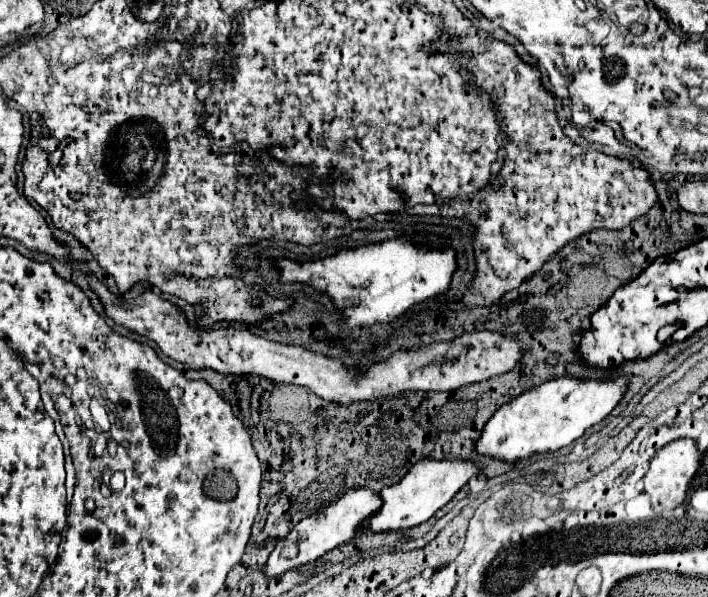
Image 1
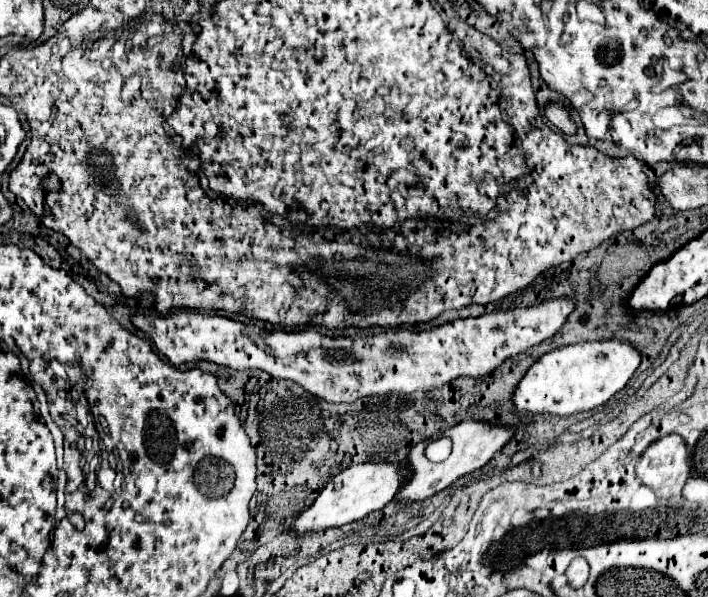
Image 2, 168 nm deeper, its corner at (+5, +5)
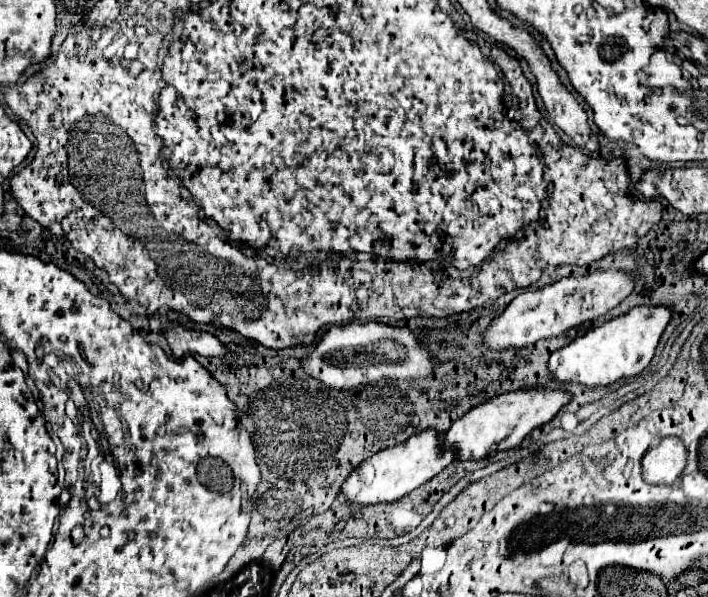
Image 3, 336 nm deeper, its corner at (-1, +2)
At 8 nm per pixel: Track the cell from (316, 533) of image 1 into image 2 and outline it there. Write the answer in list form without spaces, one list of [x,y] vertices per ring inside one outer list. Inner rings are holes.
[[[365,463],[365,465],[351,465],[345,471],[341,471],[333,481],[327,483],[327,487],[321,491],[321,495],[315,499],[315,503],[303,511],[289,531],[295,531],[297,535],[313,533],[313,531],[327,531],[331,527],[341,527],[353,521],[361,521],[367,513],[383,509],[393,497],[395,491],[399,491],[399,467],[401,465],[383,465],[383,463]]]

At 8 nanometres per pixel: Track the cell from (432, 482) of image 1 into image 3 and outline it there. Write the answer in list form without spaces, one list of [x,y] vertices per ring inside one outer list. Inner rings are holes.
[[[521,388],[499,394],[475,406],[463,418],[453,422],[453,426],[445,434],[445,448],[455,448],[457,452],[455,460],[467,460],[467,458],[479,460],[479,458],[487,458],[493,452],[517,448],[529,432],[551,422],[553,416],[565,404],[569,404],[569,400],[571,400],[569,392],[551,390],[551,388]]]

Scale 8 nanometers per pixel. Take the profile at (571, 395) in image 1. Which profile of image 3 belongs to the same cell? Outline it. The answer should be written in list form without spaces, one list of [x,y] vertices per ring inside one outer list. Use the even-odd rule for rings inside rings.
[[[633,306],[627,314],[611,318],[549,358],[551,374],[561,382],[581,382],[585,386],[603,386],[619,378],[637,376],[653,358],[657,342],[671,320],[669,306]]]

